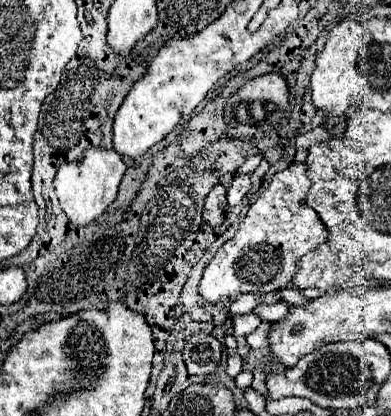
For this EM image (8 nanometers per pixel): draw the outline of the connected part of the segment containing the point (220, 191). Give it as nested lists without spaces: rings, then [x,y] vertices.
[[[217,184],[205,198],[203,220],[211,226],[219,226],[225,220],[225,208],[227,208],[227,188],[223,184]]]

